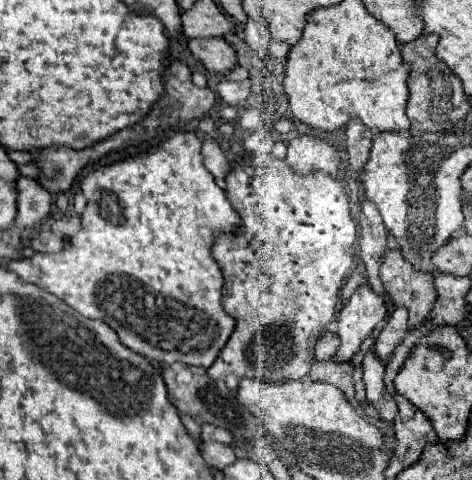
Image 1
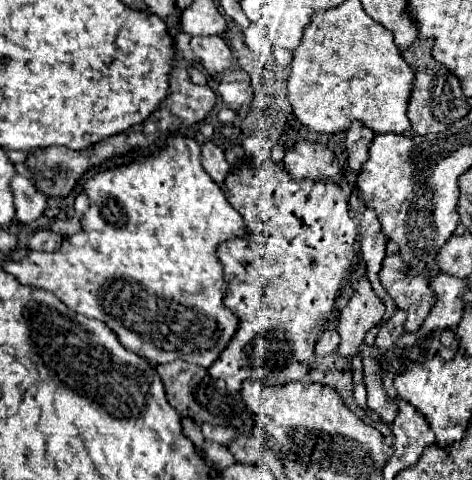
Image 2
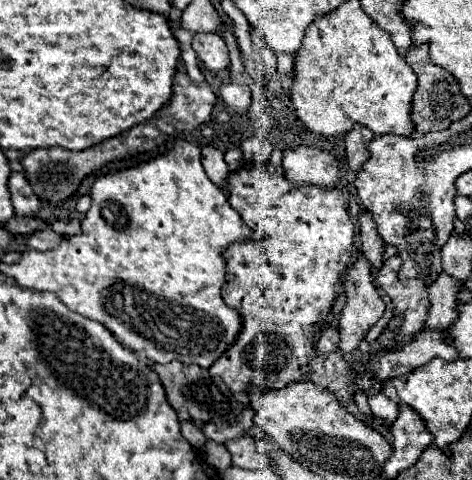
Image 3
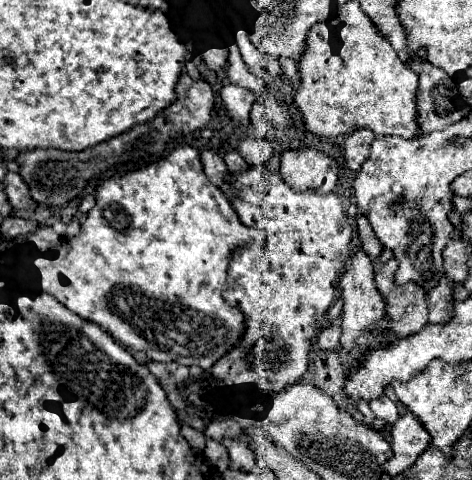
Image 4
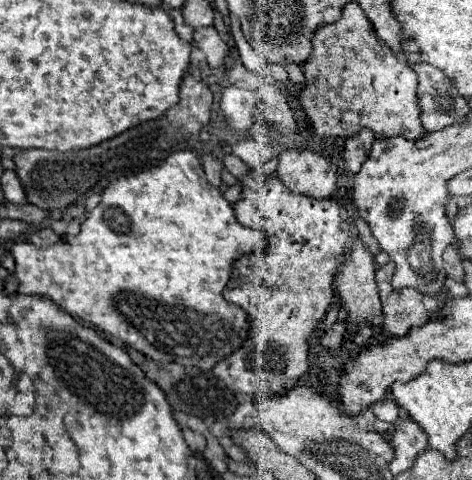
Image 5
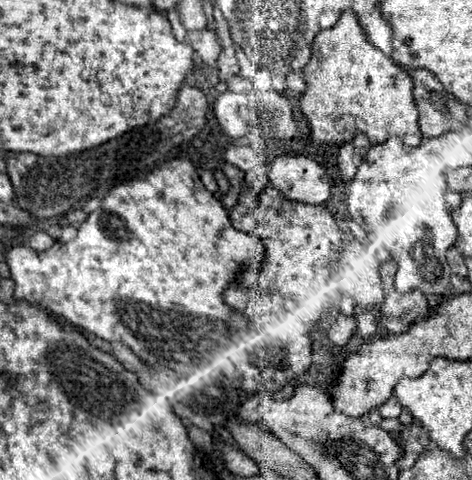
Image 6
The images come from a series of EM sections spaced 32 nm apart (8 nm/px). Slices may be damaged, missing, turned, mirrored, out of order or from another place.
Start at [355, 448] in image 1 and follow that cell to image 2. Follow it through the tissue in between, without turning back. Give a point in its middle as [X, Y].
[309, 421]

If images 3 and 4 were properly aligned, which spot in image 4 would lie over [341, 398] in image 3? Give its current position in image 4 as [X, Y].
[341, 398]

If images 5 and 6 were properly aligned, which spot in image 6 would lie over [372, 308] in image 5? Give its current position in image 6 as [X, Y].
[376, 304]

